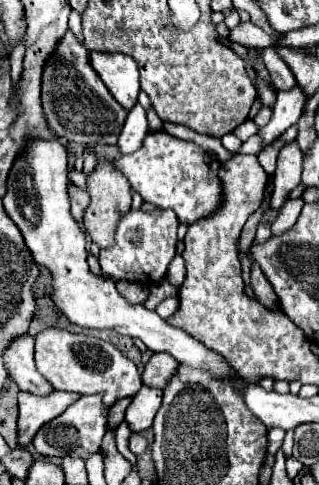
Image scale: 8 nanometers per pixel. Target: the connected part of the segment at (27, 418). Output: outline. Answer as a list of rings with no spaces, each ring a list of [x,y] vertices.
[[[28,391],[18,393],[18,441],[26,447],[36,431],[48,423],[50,419],[62,415],[70,403],[74,403],[80,395],[70,395],[62,391],[52,391],[50,395],[30,395]]]

